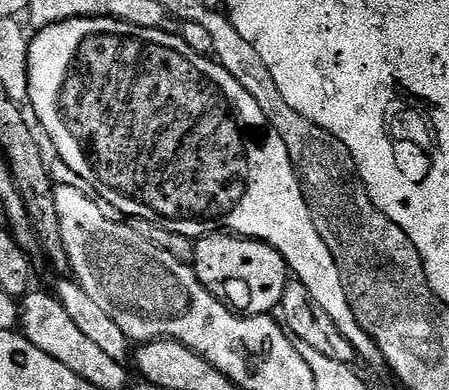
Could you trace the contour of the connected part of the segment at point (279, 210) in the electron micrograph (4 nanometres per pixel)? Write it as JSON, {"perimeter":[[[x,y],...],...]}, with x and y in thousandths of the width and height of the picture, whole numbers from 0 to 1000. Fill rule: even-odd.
{"perimeter":[[[171,44],[158,54],[109,64],[105,74],[87,74],[73,87],[62,141],[62,223],[67,226],[62,267],[78,277],[87,315],[107,336],[109,354],[122,367],[127,387],[134,387],[134,405],[143,408],[143,418],[151,418],[151,428],[189,464],[203,487],[212,485],[207,492],[247,538],[265,536],[281,554],[274,559],[310,556],[316,567],[336,567],[339,574],[354,577],[379,597],[399,597],[405,608],[423,608],[421,613],[457,608],[463,597],[510,592],[528,605],[555,608],[604,628],[633,662],[644,697],[661,718],[673,721],[677,736],[686,736],[695,767],[704,767],[704,777],[713,777],[713,787],[722,787],[722,797],[731,797],[731,808],[748,818],[748,838],[766,849],[766,869],[775,869],[791,908],[800,918],[808,915],[824,936],[849,938],[855,923],[846,890],[793,818],[775,777],[775,756],[766,756],[757,685],[748,664],[739,664],[739,644],[731,644],[731,623],[722,623],[722,613],[713,613],[713,592],[704,592],[704,572],[686,541],[682,503],[673,495],[664,444],[641,397],[641,377],[633,377],[633,356],[624,356],[619,338],[601,323],[588,285],[579,285],[579,264],[570,264],[570,254],[561,254],[561,244],[552,244],[552,233],[543,233],[543,223],[535,223],[535,213],[526,213],[526,203],[517,203],[517,192],[508,192],[503,174],[488,167],[474,144],[457,146],[428,131],[428,121],[419,121],[419,110],[410,110],[410,100],[394,82],[370,82],[367,72],[303,69],[294,59],[276,59],[267,49],[247,44]]]}

